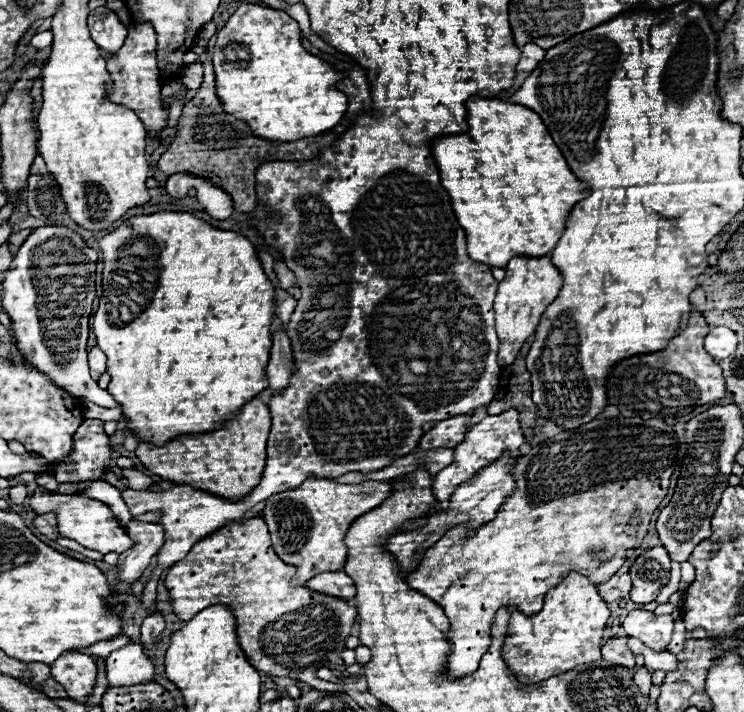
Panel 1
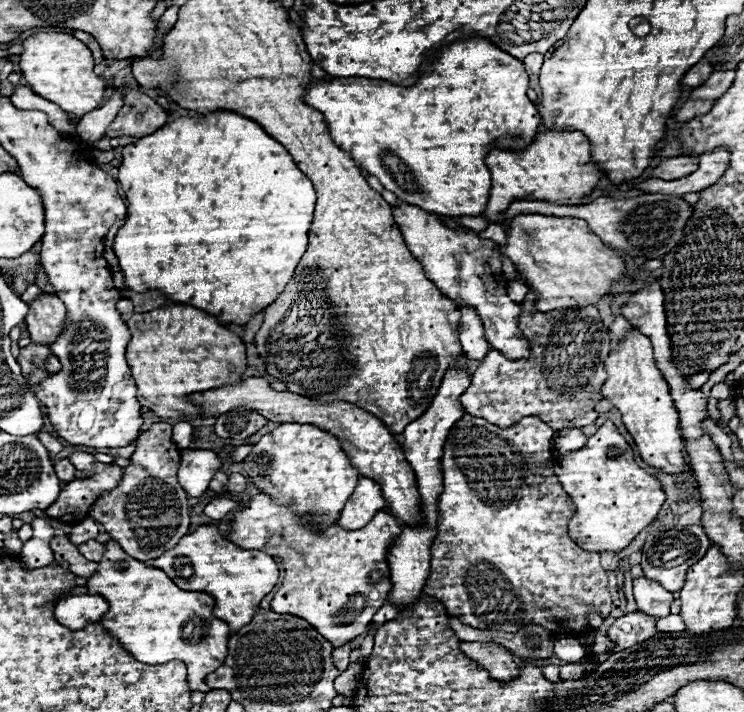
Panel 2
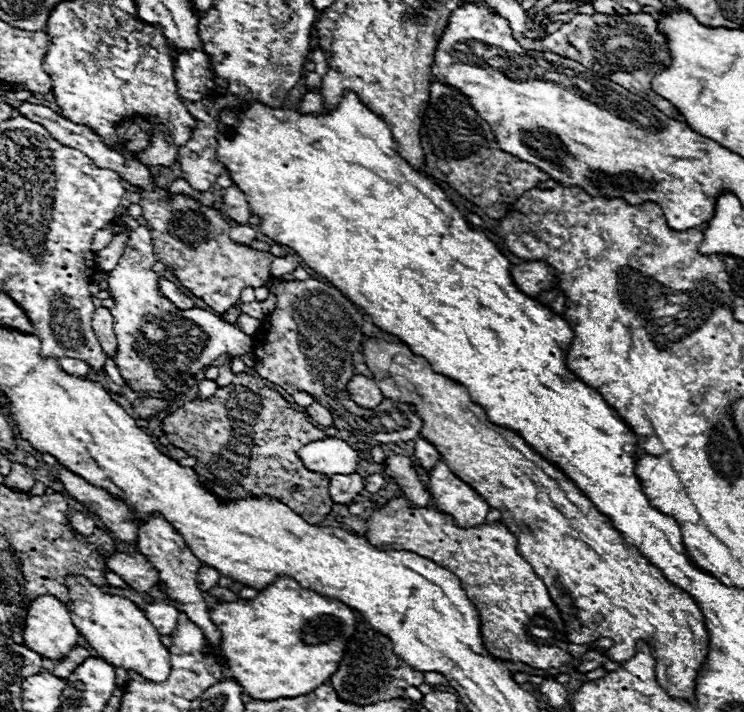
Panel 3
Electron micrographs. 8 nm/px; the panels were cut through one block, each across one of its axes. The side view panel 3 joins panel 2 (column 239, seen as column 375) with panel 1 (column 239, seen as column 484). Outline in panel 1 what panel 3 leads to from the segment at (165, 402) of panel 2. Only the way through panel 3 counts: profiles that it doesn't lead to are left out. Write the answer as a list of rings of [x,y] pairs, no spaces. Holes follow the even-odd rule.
[[[258,398],[250,400],[240,408],[240,414],[226,422],[226,428],[208,432],[208,434],[188,434],[178,436],[176,440],[154,446],[140,442],[136,448],[136,456],[140,462],[156,476],[174,482],[188,484],[194,490],[210,492],[224,500],[242,500],[256,488],[262,480],[266,466],[266,440],[270,432],[270,410]]]

